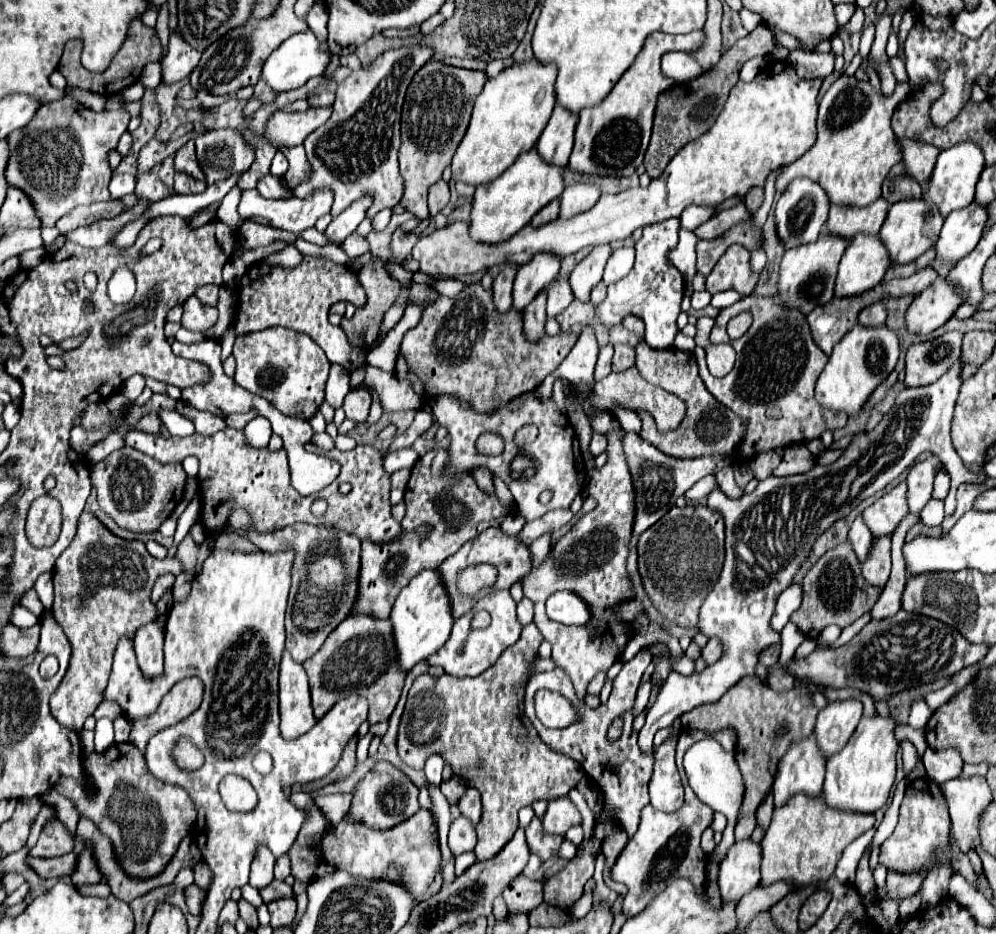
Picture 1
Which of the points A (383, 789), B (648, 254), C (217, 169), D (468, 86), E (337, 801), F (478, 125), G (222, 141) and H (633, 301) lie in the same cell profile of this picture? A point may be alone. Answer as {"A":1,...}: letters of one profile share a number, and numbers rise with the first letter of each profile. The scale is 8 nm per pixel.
{"A":1,"B":2,"C":3,"D":4,"E":5,"F":6,"G":3,"H":2}

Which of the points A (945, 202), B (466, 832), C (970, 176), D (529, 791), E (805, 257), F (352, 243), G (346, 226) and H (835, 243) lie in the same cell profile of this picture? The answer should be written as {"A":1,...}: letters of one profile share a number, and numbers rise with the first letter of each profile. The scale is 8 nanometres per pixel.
{"A":1,"B":2,"C":1,"D":3,"E":4,"F":5,"G":6,"H":4}

